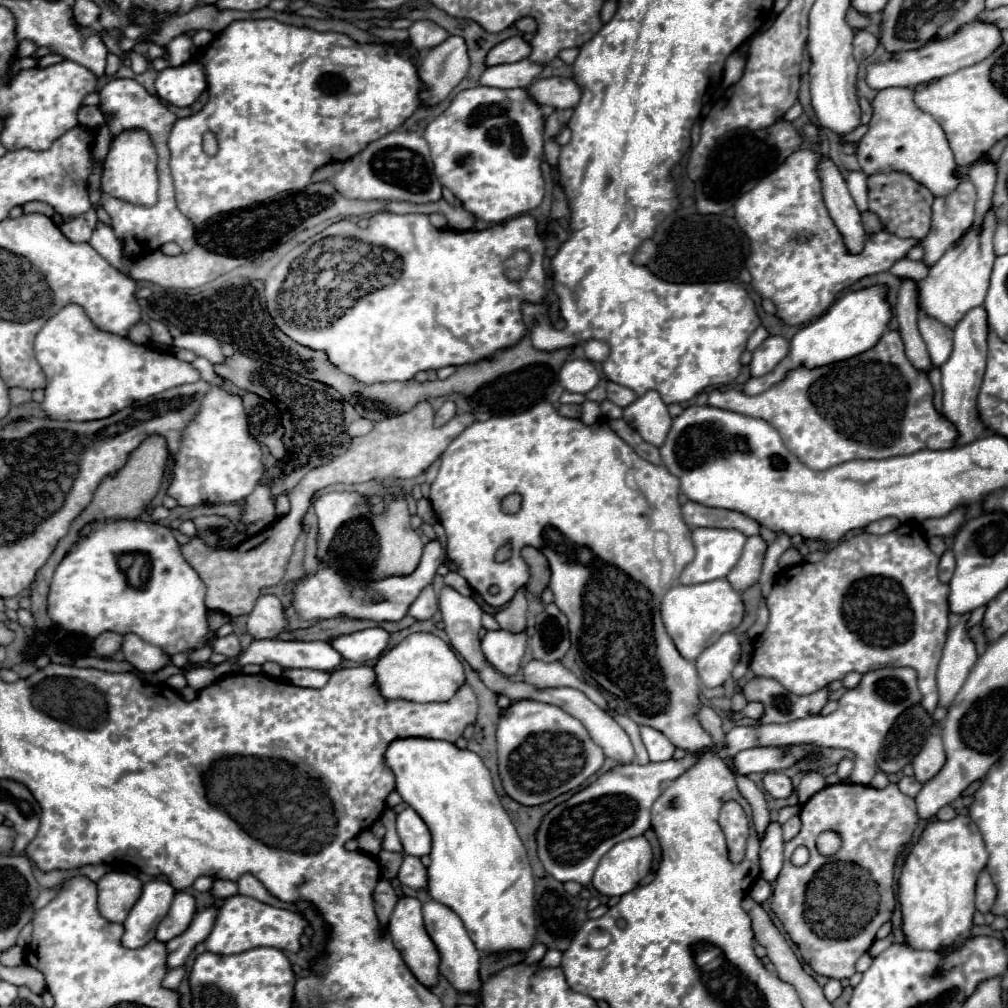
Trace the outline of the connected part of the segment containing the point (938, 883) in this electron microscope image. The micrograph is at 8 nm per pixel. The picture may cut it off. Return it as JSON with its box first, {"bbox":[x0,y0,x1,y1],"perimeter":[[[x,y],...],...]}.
{"bbox":[899,815,987,951],"perimeter":[[[957,815],[951,821],[933,821],[911,847],[901,877],[899,903],[903,911],[903,933],[915,949],[945,951],[959,947],[973,927],[975,877],[987,865],[983,837],[971,817]]]}

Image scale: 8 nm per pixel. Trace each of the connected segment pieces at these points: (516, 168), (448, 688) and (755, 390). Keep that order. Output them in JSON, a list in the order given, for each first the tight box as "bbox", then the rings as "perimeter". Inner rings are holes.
[{"bbox":[423,89,545,223],"perimeter":[[[465,89],[437,119],[433,119],[425,127],[423,137],[431,149],[435,177],[439,177],[439,183],[447,187],[463,205],[463,209],[467,209],[477,219],[485,223],[503,223],[517,215],[525,215],[541,203],[545,193],[545,183],[541,175],[543,117],[541,107],[527,101],[525,89]]]},{"bbox":[377,633,465,703],"perimeter":[[[413,633],[399,645],[389,649],[377,663],[377,685],[387,699],[407,699],[417,703],[449,701],[455,691],[465,685],[465,669],[455,651],[437,635]]]},{"bbox":[743,285,893,395],"perimeter":[[[873,285],[867,289],[859,289],[859,291],[847,291],[819,319],[801,327],[795,333],[795,337],[791,339],[789,355],[771,373],[767,373],[763,377],[751,377],[745,383],[743,393],[759,395],[759,393],[767,391],[771,385],[775,385],[775,381],[783,379],[783,373],[787,373],[787,369],[795,369],[795,365],[811,365],[811,367],[829,365],[829,363],[843,361],[847,357],[855,357],[859,353],[865,353],[867,349],[871,349],[879,341],[879,337],[885,333],[885,329],[893,317],[887,293],[889,293],[889,289],[885,285]]]}]

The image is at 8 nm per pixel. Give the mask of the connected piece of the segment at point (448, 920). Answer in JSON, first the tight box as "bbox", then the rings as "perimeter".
{"bbox":[423,901,481,993],"perimeter":[[[427,901],[423,905],[423,919],[425,919],[425,929],[429,933],[429,937],[433,939],[441,963],[439,963],[439,973],[459,991],[459,993],[473,993],[477,989],[481,989],[481,979],[479,979],[479,951],[473,945],[473,941],[469,939],[461,919],[447,909],[445,905],[437,903],[437,901]]]}

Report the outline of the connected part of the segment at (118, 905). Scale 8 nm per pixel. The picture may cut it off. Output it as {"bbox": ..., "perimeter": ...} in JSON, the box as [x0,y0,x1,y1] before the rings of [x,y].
{"bbox":[99,871,143,923],"perimeter":[[[111,871],[99,879],[99,911],[107,921],[123,923],[141,895],[143,883],[131,873]]]}

